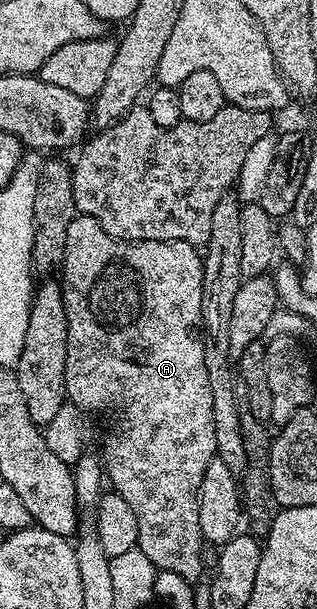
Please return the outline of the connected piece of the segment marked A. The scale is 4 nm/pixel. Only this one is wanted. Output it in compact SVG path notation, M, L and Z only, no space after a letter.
M78 213L76 218L71 220L71 225L67 227L67 244L65 245L65 257L59 267L59 281L61 284L61 295L63 296L63 304L67 308L67 368L65 369L65 397L72 405L76 406L82 412L88 410L114 410L117 413L117 419L109 426L109 435L105 438L105 447L99 450L99 457L103 463L103 474L109 482L112 489L122 498L127 500L127 504L131 504L131 512L135 512L135 520L139 524L139 536L137 537L137 549L141 550L144 556L157 570L166 570L167 572L179 572L179 576L183 576L191 583L198 581L197 577L201 574L201 569L205 566L205 554L201 549L207 546L205 538L201 534L199 528L199 488L203 484L203 472L207 472L207 464L211 464L211 460L215 457L217 449L215 448L215 424L211 420L211 388L207 380L207 364L205 363L205 340L201 329L201 305L203 304L203 268L201 263L202 255L199 253L198 247L193 246L190 242L125 242L122 238L112 238L107 232L103 232L103 228L99 228L99 224L91 216Z

